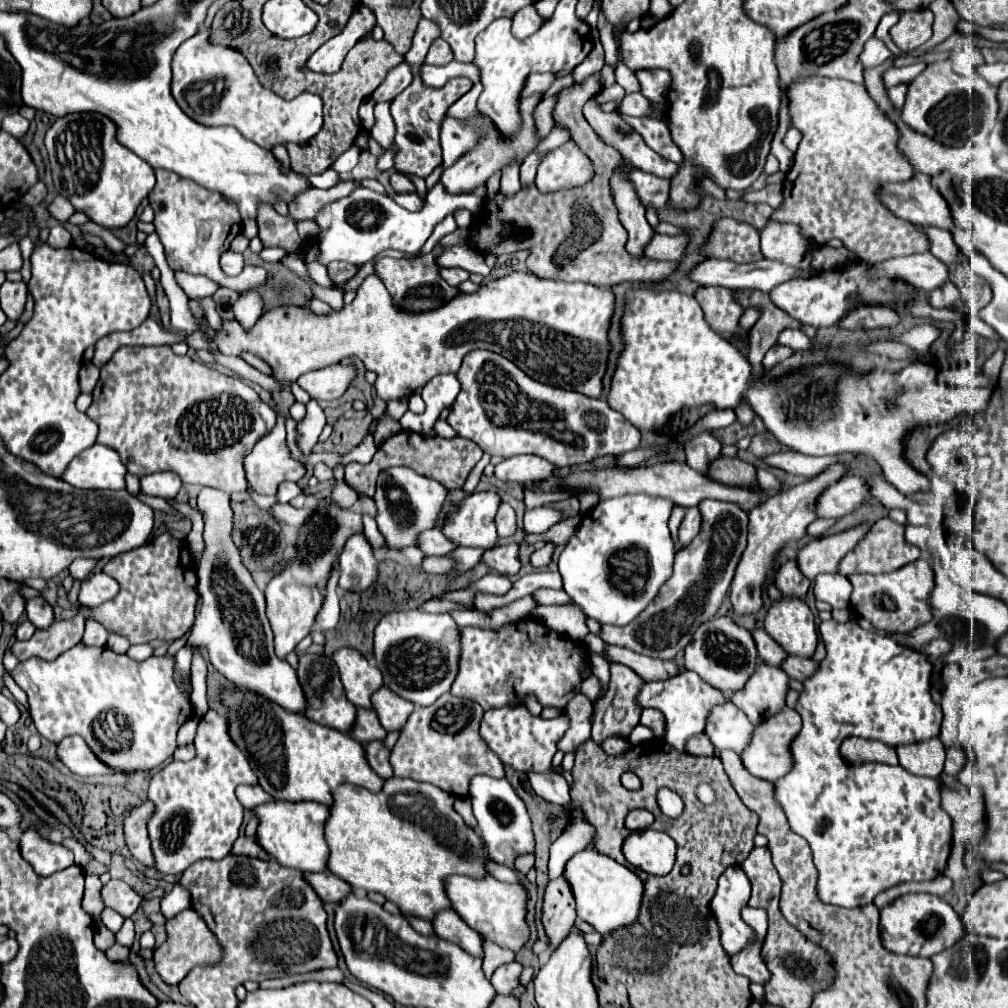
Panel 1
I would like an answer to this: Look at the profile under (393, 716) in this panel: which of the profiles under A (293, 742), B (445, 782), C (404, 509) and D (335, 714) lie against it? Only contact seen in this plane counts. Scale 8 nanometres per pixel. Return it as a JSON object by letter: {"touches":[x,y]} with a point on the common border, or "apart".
{"A":{"touches":[379,720]},"B":{"touches":[407,718]},"C":"apart","D":"apart"}

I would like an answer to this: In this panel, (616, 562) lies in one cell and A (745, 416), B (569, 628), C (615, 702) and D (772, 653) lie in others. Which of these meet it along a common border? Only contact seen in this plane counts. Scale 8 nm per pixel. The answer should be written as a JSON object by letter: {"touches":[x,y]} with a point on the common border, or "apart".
{"A":"apart","B":{"touches":[580,608]},"C":"apart","D":"apart"}

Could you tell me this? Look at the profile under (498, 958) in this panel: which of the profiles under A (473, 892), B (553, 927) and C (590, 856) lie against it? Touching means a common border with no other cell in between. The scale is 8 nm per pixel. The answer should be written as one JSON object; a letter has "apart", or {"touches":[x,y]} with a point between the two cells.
{"A":{"touches":[499,945]},"B":"apart","C":"apart"}

